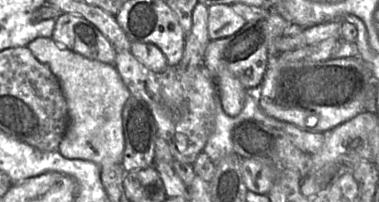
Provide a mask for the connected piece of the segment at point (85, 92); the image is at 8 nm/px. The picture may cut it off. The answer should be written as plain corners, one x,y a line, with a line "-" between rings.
48,37
34,39
27,48
58,79
66,99
69,122
58,151
65,158
89,160
100,167
122,163
124,153
122,110
132,94
114,66
88,59

